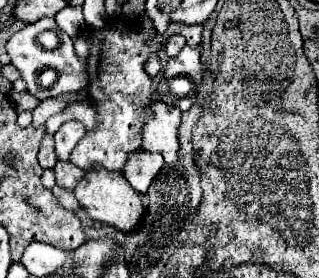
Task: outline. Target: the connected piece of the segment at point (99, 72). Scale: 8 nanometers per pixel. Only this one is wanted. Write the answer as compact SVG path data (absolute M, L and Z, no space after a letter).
M112 23L104 29L84 31L84 37L90 41L88 57L88 95L96 103L100 117L98 127L88 131L86 137L74 147L70 161L88 171L92 167L104 167L108 171L120 171L126 163L126 155L140 151L140 131L146 119L146 105L152 101L152 79L144 71L144 63L150 55L156 55L158 49L146 47L144 43L154 37L154 33L144 35L138 31L138 25L132 25L126 35L120 35Z

